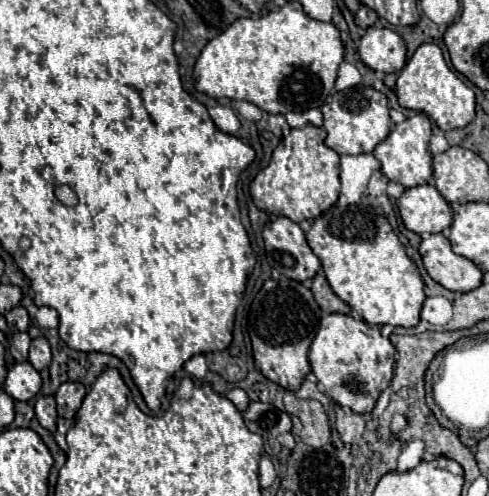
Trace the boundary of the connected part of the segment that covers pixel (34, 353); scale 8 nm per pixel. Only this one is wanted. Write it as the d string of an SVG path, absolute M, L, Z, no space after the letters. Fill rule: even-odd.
M43 336L33 338L31 348L29 348L29 362L35 366L35 370L43 370L43 368L49 366L49 362L51 362L51 348L49 348L47 338L43 338Z

